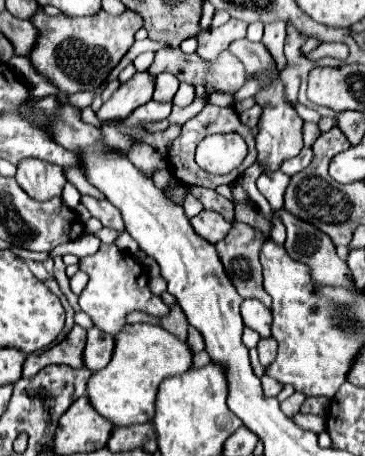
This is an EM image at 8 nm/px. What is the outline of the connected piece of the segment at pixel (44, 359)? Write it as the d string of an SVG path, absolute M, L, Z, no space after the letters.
M75 325L71 329L71 333L61 343L43 351L39 357L37 355L27 357L25 363L23 363L23 377L31 377L31 375L39 373L39 369L53 365L53 363L63 363L63 365L81 369L83 367L85 339L87 339L87 331L79 325Z

